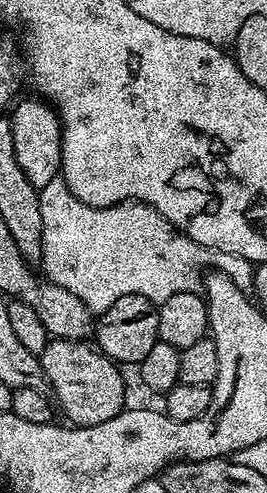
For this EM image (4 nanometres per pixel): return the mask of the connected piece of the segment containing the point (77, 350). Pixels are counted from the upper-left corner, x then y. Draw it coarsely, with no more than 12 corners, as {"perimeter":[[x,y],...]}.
{"perimeter":[[85,340],[40,356],[67,422],[104,423],[127,404],[123,370]]}

